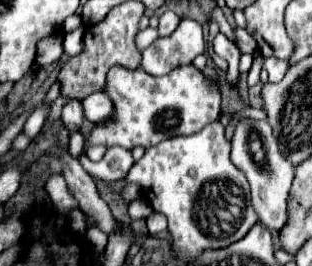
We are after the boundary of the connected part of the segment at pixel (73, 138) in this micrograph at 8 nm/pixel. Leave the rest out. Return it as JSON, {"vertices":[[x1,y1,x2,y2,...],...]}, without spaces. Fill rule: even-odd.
{"vertices":[[75,132,69,136,69,144,67,144,67,150,73,158,79,158,79,154,83,152,83,136,81,132]]}

